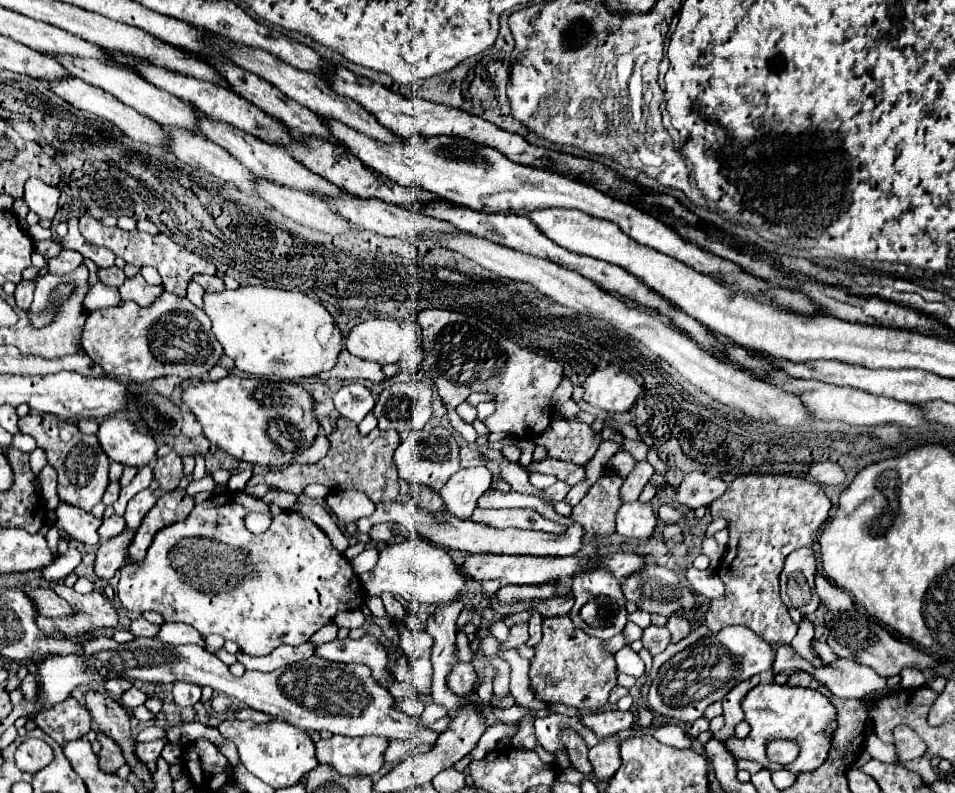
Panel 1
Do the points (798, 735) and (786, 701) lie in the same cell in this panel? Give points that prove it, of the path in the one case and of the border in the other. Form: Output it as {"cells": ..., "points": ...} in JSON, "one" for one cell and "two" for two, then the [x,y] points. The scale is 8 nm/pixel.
{"cells":"one","points":[[788,718]]}

